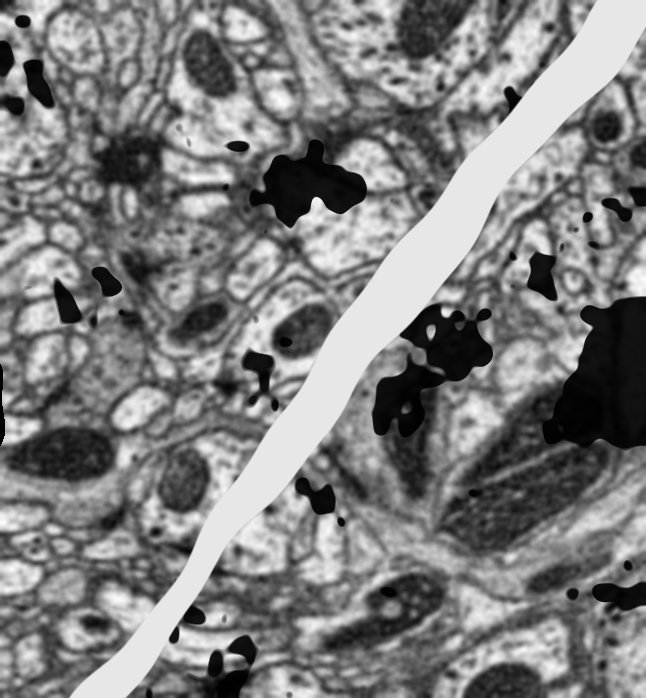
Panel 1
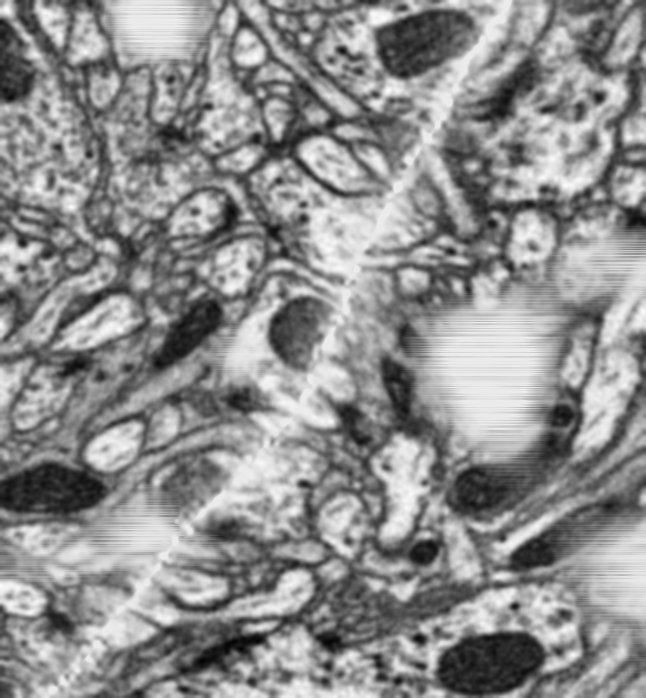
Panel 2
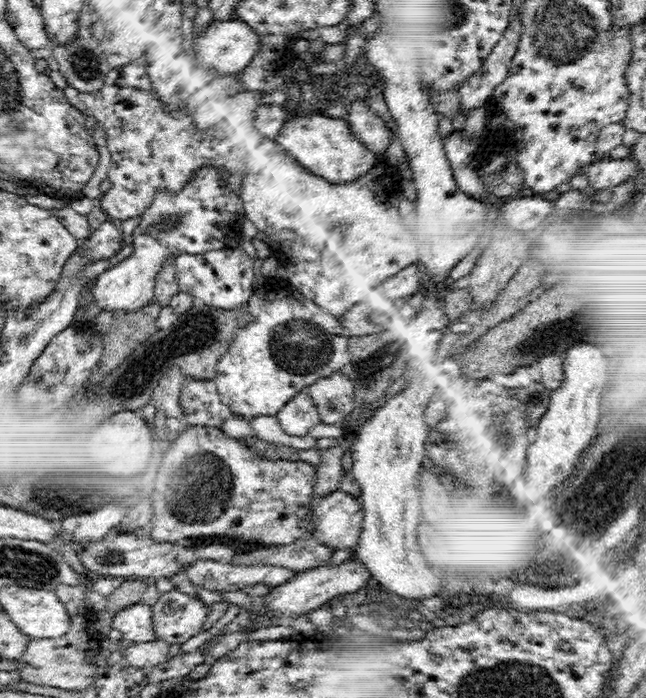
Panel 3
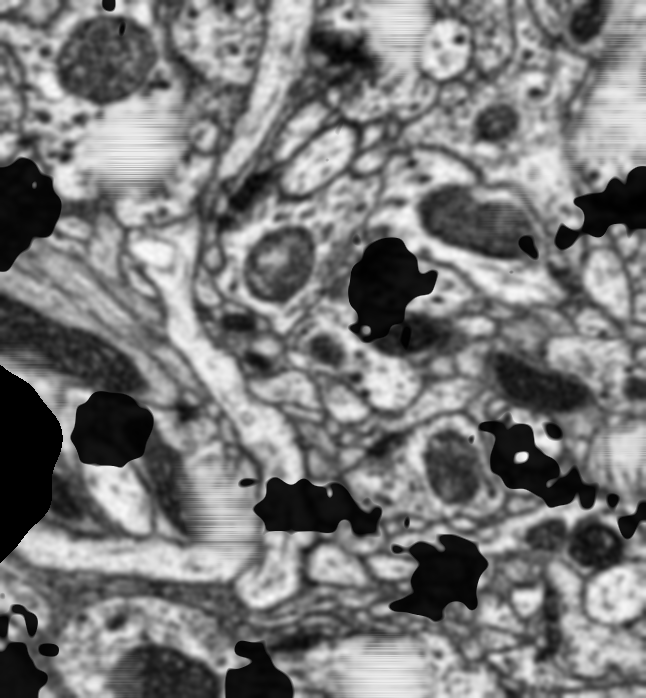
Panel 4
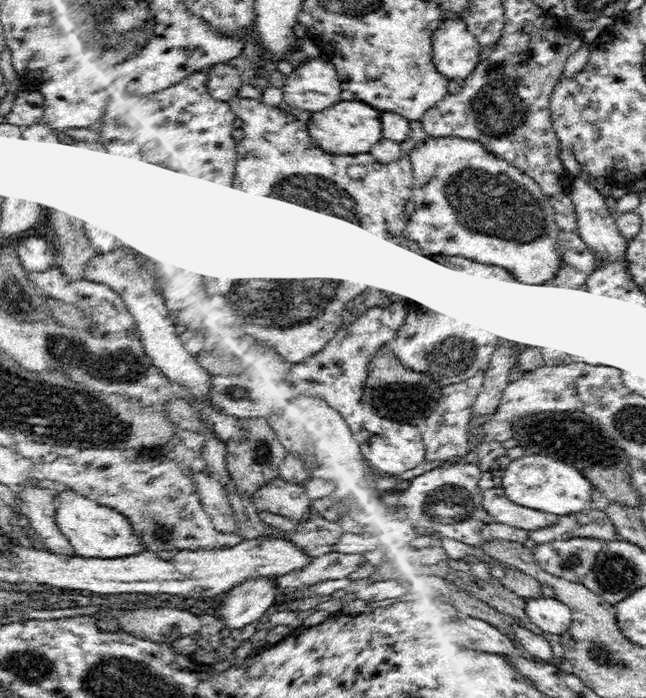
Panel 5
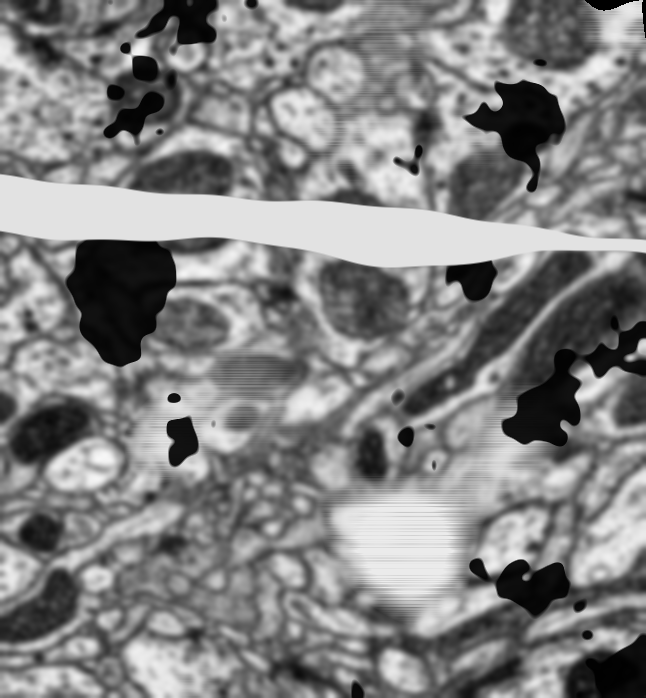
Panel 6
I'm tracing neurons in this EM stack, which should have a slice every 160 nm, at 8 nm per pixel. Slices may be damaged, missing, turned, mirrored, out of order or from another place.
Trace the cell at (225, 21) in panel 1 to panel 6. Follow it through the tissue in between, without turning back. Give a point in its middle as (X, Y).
(185, 51)

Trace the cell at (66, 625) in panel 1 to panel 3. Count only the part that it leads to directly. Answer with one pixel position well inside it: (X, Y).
(151, 653)

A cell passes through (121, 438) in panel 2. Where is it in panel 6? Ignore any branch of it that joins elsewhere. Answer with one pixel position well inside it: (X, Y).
(94, 461)

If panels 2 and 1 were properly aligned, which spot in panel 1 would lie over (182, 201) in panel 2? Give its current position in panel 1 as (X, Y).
(167, 197)

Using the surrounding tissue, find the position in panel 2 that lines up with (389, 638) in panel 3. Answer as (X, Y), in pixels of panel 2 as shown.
(374, 625)

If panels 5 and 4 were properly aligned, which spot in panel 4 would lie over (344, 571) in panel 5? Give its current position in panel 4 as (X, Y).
(378, 576)

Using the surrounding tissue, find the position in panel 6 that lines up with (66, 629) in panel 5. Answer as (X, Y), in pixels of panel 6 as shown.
(556, 643)

